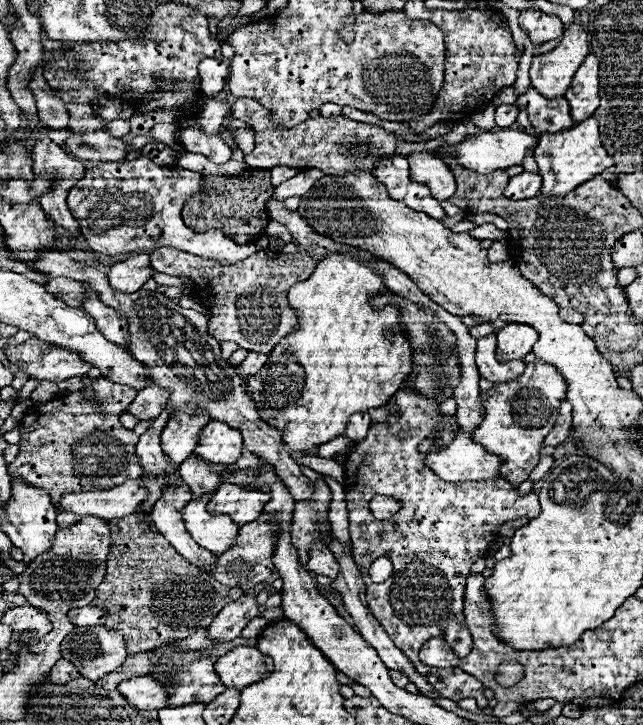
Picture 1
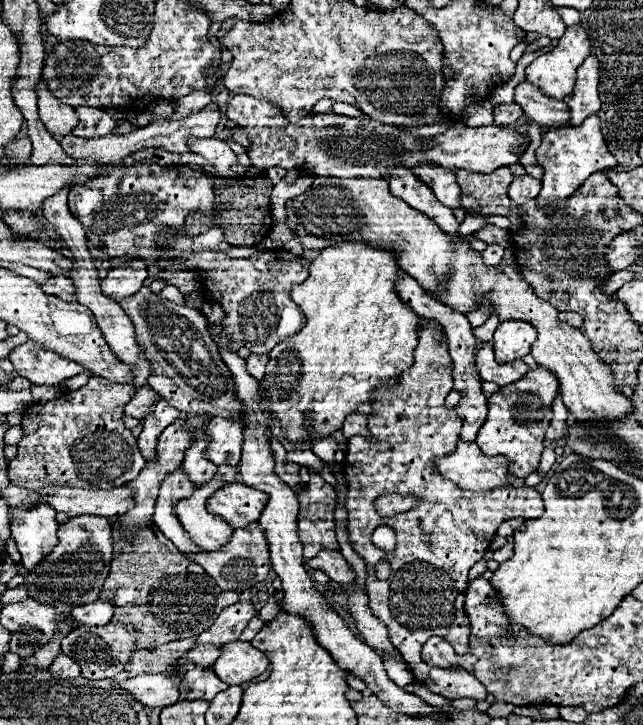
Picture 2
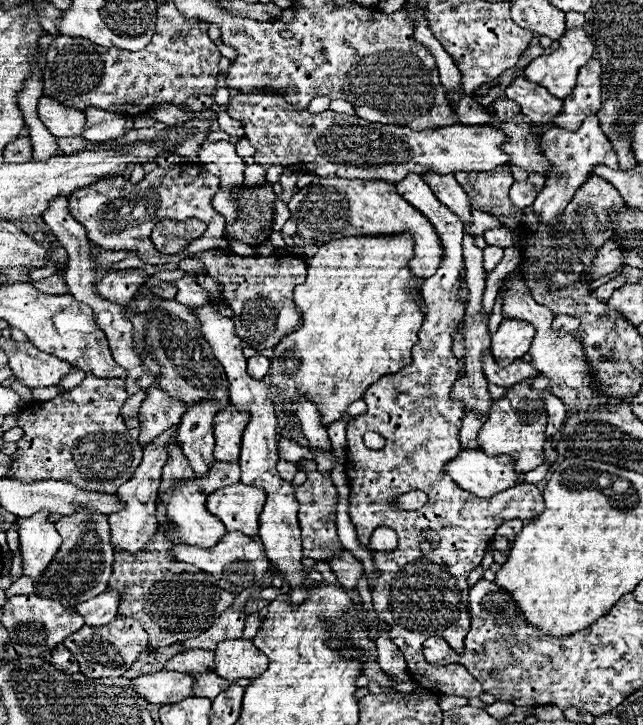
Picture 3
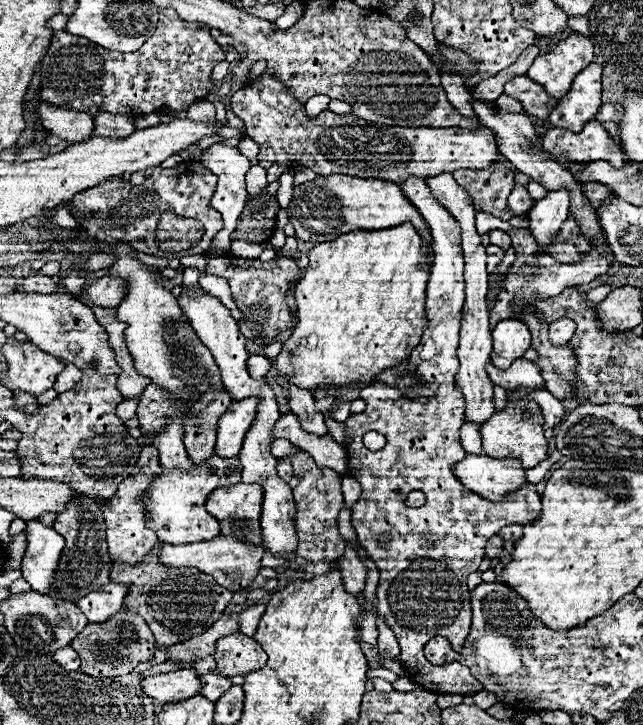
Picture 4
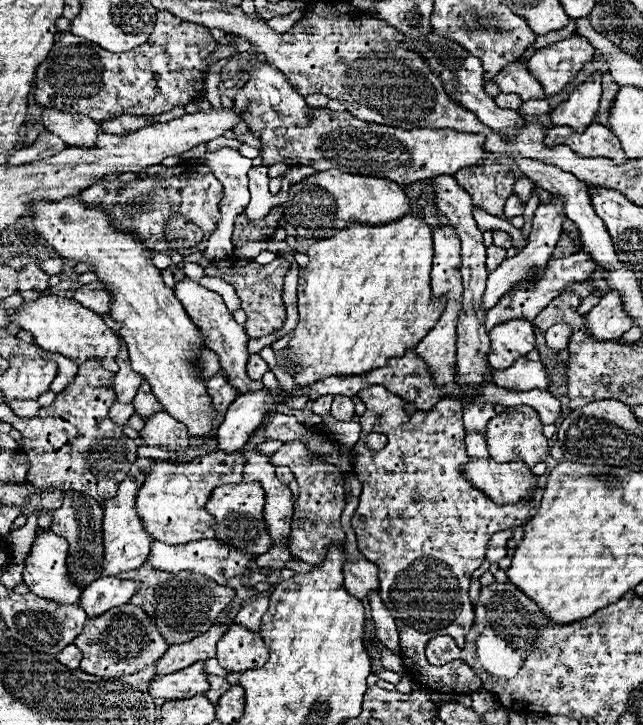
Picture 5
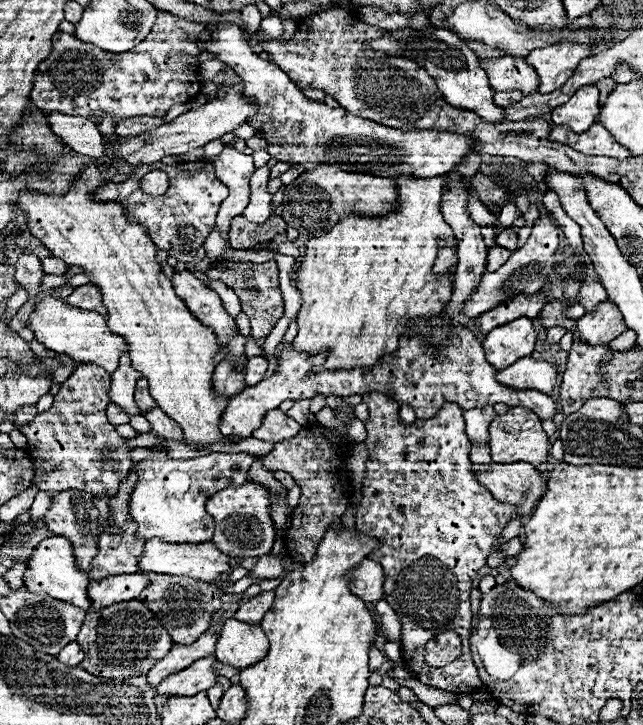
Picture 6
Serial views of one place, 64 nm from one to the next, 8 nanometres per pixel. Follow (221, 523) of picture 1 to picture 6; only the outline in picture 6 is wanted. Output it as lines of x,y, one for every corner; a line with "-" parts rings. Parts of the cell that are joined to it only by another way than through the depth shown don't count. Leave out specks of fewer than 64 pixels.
164,450
152,458
142,460
136,468
138,484
130,496
130,514
138,522
140,538
160,538
164,542
198,544
212,538
214,520
206,512
206,500
224,486
240,486
246,482
246,472
252,464
252,454
222,454
212,452
208,456
190,460
172,460

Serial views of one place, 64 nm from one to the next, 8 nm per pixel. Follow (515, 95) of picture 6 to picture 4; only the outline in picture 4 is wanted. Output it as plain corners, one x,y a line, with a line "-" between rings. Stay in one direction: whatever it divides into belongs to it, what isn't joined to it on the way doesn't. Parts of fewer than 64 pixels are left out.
500,96
494,104
500,112
510,112
510,114
520,114
522,112
522,104
518,100
510,98
510,96

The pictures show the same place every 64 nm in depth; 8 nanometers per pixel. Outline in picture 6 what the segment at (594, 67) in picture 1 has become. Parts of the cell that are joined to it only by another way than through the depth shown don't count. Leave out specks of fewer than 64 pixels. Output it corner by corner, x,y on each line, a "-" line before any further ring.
588,84
580,88
566,104
552,110
552,122
558,126
570,126
580,134
594,124
598,112
598,88
596,84

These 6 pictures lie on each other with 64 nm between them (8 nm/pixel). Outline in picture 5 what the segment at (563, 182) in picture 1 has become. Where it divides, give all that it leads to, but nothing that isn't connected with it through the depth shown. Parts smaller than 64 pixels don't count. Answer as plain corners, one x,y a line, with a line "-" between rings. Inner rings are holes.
592,122
582,134
572,132
572,128
550,128
546,132
544,144
548,148
554,146
570,146
578,156
590,158
590,156
602,156
614,160
614,164
624,164
626,156
620,146
620,140
602,124
-
554,194
552,200
540,202
540,206
538,206
538,210
536,210
536,214
532,218
532,230
530,230
530,236
528,236
528,246
520,254
516,254
514,258
504,260
500,264
500,268
490,272
486,292
484,292
484,304
482,304
484,310
490,310
510,288
516,286
516,282
524,282
524,278
538,276
544,270
544,266
546,266
548,258
552,256
552,250
554,250
554,246
556,246
556,242
560,238
564,218
566,218
566,214
564,214
564,198
562,196

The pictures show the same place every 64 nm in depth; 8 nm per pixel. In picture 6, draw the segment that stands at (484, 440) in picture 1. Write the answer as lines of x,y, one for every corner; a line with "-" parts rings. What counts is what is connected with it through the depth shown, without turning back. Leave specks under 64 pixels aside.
510,408
506,414
496,416
490,422
490,454
494,462
510,464
510,462
528,462
532,466
538,466
548,460
550,442
548,436
542,430
540,418
528,410
528,408

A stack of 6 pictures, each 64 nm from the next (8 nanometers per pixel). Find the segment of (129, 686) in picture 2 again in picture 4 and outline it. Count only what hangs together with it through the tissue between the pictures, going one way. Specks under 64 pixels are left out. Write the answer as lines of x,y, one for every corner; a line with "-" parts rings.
190,668
168,672
168,674
156,674
140,680
140,686
146,696
168,702
168,700
186,700
188,696
196,696
200,688
198,674

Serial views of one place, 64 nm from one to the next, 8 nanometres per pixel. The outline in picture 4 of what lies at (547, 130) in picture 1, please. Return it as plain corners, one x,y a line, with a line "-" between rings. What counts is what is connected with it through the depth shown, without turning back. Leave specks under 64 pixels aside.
522,74
522,76
516,76
516,78
510,80
510,82
506,82
504,94
516,98
518,102
522,102
524,112
526,112
528,116
536,116
536,118
540,118
540,120
546,120
546,118
550,116
550,112
554,110
554,106
558,104
556,98
548,96
546,90
544,90
540,84
532,82
532,80
530,80
528,76
524,76
524,74

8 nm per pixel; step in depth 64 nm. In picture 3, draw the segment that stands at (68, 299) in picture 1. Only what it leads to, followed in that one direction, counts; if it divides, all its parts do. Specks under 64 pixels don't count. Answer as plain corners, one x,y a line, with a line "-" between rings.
56,274
56,276
50,276
48,280
38,280
38,282
32,282
40,292
48,292
48,294
70,294
68,286
66,286
66,280
64,276

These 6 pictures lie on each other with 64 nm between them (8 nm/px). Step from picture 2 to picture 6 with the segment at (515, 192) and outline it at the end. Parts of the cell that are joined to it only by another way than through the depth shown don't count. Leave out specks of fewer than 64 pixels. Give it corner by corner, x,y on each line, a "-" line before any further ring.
514,202
504,204
504,208
502,208
502,210
500,210
500,214
498,214
500,224
494,228
494,230
496,230
496,234
498,234
498,232
502,232
504,228
512,226
512,222
514,222
516,218
520,218
520,216
522,216
522,212
516,208
516,204
514,204

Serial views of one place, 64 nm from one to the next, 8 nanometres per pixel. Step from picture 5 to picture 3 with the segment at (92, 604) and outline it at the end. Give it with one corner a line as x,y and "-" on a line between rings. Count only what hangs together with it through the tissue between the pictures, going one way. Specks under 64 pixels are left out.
106,590
100,596
94,596
92,600
86,600
76,606
76,614
84,616
84,622
88,626
104,626
116,618
120,596
118,592

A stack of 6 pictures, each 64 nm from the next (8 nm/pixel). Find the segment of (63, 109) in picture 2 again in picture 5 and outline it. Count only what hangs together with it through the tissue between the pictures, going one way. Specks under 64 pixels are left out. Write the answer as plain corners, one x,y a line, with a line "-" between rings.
42,108
42,124
46,126
48,132
58,134
68,146
76,144
82,148
90,148
98,136
98,124
90,116
84,116
84,114
68,114
68,112
62,112
56,108

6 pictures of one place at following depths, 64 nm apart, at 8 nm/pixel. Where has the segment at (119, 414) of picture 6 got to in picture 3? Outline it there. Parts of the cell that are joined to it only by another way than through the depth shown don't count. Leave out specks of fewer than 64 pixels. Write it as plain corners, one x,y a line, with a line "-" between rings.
140,390
140,392
136,392
136,394
132,394
128,400
126,400
126,404
122,406
122,416
124,418
136,418
138,414
140,414
140,406
142,406
142,400
146,398
146,390

